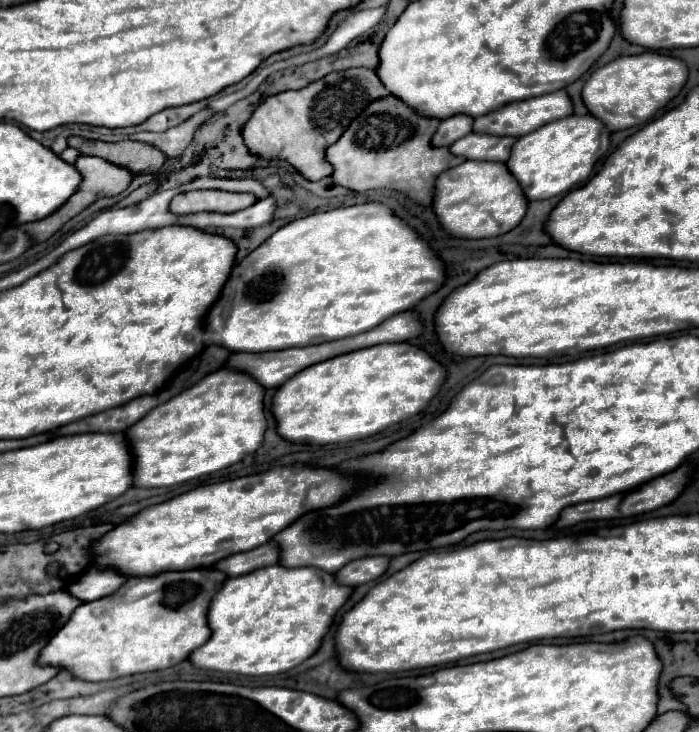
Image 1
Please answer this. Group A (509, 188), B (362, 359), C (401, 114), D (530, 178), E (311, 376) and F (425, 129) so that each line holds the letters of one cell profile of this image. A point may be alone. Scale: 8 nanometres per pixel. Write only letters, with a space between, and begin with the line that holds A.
A
B E
C F
D

